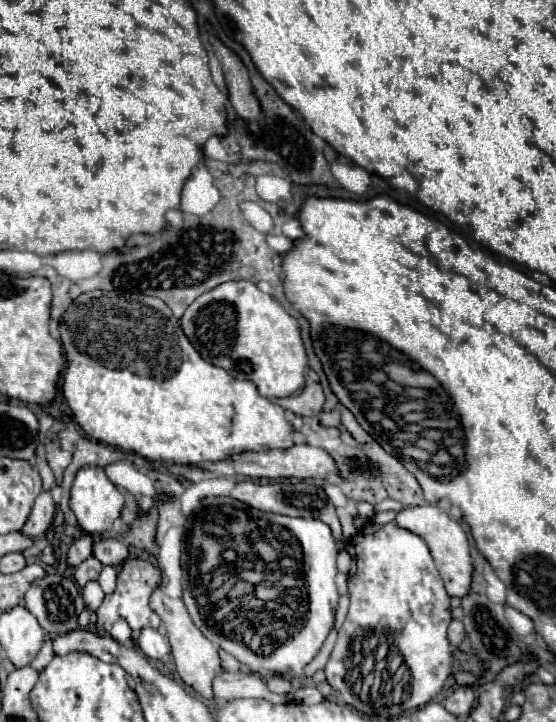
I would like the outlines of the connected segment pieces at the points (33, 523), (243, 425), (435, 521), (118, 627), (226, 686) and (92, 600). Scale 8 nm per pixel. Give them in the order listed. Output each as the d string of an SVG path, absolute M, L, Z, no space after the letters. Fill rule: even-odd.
M41 492L33 504L33 510L31 510L31 516L29 520L25 522L23 526L23 534L29 536L29 538L37 538L41 534L45 534L45 530L51 526L53 522L53 516L55 516L55 502L53 502L53 496L49 492Z
M87 292L63 314L61 344L67 356L63 394L83 432L115 448L131 450L147 460L201 464L229 460L241 452L291 448L293 426L279 404L259 396L249 380L237 380L223 368L205 362L183 334L171 308L153 296L123 296L117 292Z
M413 506L413 508L405 508L397 514L395 520L397 526L411 530L413 534L421 536L435 560L435 566L441 574L441 580L445 584L445 590L449 596L457 596L463 598L469 594L471 588L471 574L473 574L473 562L471 562L471 554L469 554L469 542L467 542L467 534L461 528L459 522L455 522L453 518L449 518L447 512L443 512L437 506Z
M117 620L109 632L119 644L129 644L131 642L131 628L125 624L125 620Z
M223 672L213 680L213 692L219 700L235 698L263 698L273 704L291 702L291 694L273 694L265 680L247 672Z
M97 582L85 584L85 588L83 588L83 600L85 600L85 608L87 610L91 610L91 612L97 610L101 606L103 598L105 598L105 594L103 594L103 590L101 590L101 586Z

